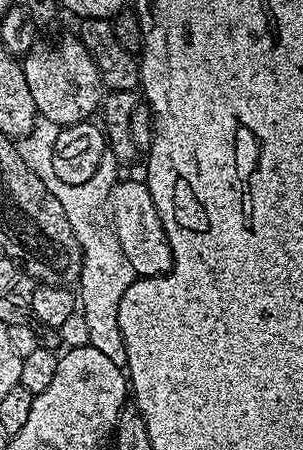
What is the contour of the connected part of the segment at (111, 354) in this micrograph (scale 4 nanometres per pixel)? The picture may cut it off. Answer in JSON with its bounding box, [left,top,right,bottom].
[59,153,137,362]

